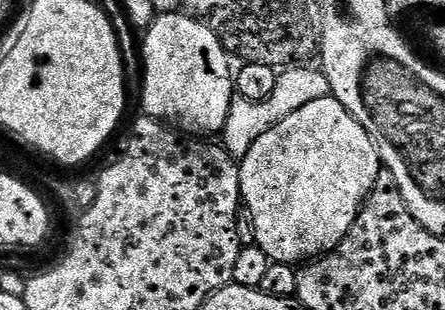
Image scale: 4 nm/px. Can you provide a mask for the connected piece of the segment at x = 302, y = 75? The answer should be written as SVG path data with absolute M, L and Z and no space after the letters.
M298 65L286 67L280 72L275 81L275 90L267 101L247 101L246 99L234 98L231 109L227 113L225 130L223 132L223 146L234 159L240 161L245 158L246 153L279 121L291 117L295 109L303 109L303 105L311 105L311 101L330 98L329 82L325 72L313 65Z

